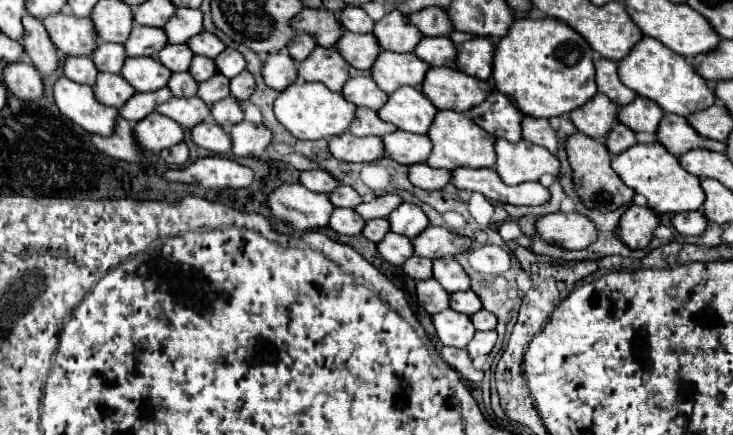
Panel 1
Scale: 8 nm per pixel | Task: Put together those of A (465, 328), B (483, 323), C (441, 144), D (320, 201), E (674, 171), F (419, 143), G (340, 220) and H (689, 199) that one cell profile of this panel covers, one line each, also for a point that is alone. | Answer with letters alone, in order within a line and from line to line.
A
B
C
D
E H
F
G

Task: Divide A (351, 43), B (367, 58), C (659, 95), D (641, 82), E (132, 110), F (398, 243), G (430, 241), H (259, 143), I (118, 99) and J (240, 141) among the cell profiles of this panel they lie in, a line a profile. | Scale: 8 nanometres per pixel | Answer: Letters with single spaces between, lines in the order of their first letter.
A B
C D
E
F
G
H J
I

